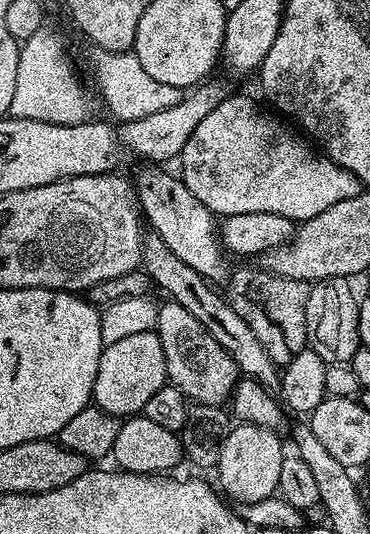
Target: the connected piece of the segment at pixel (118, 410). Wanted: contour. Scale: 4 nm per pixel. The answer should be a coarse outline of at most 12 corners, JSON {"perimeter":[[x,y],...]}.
{"perimeter":[[155,331],[105,345],[92,401],[127,419],[167,381]]}

